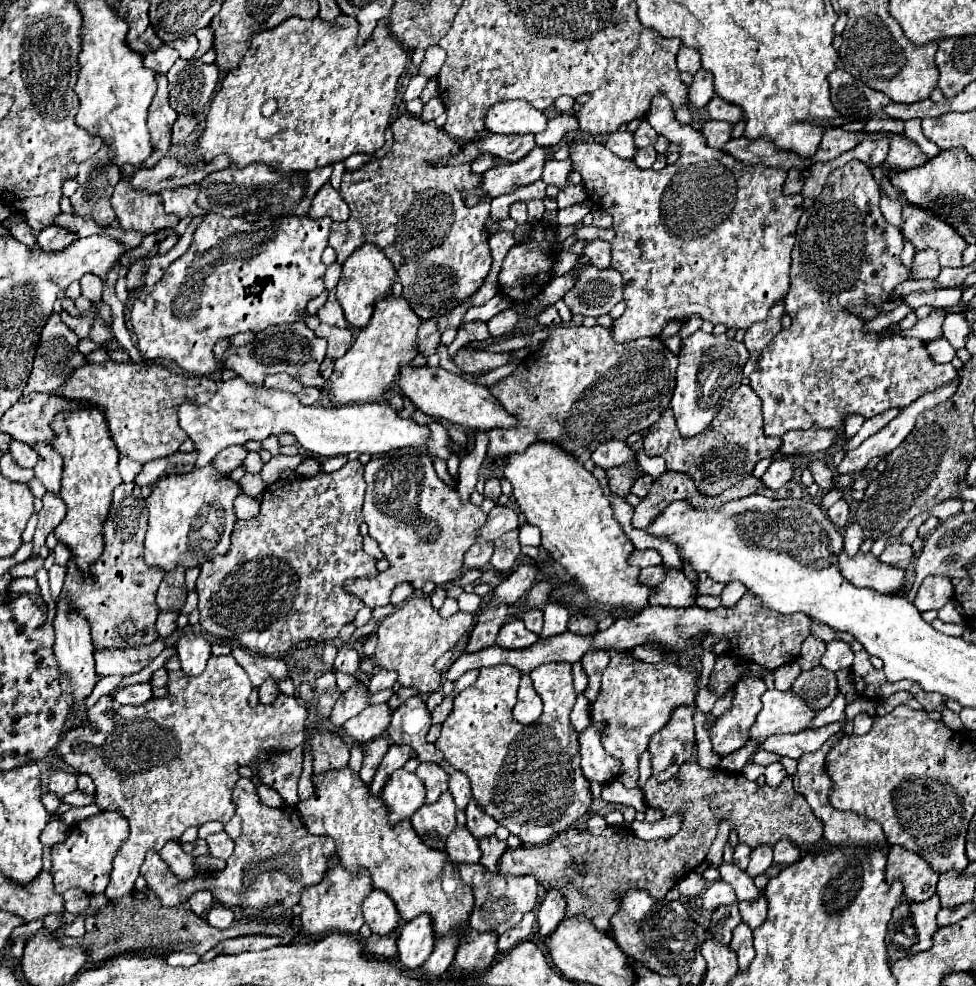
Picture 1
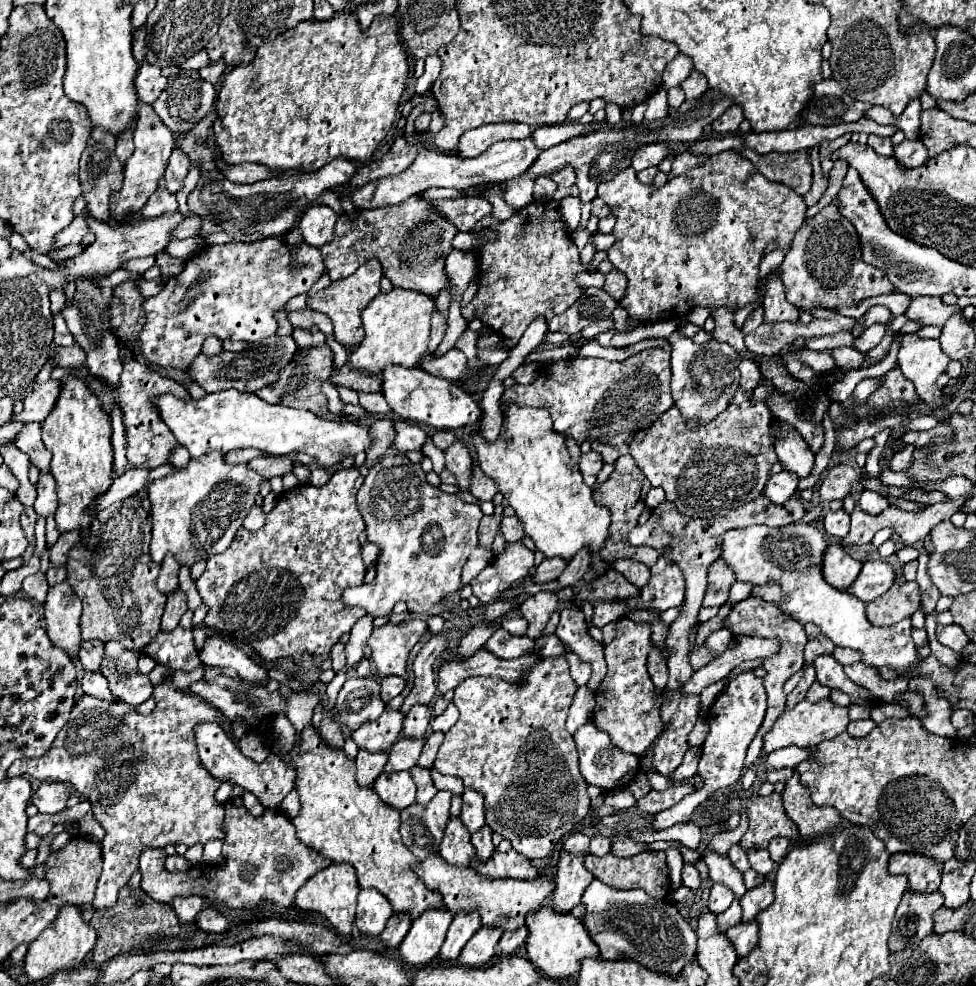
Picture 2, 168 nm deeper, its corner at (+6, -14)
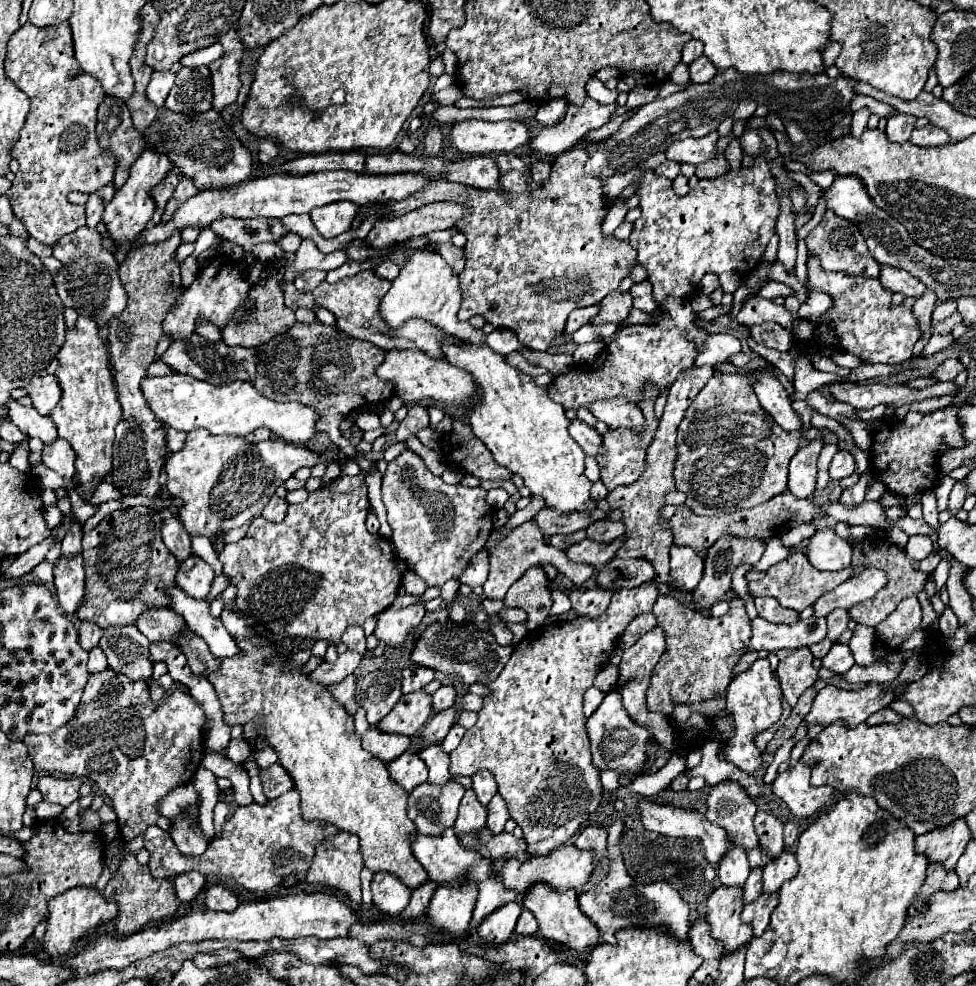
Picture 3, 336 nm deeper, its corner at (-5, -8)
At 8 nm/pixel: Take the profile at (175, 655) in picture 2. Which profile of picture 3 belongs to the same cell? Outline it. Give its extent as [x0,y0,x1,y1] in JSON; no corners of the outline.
[136,606,184,642]

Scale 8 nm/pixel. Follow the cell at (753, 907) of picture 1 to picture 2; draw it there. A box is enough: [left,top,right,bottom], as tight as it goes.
[741,880,773,922]

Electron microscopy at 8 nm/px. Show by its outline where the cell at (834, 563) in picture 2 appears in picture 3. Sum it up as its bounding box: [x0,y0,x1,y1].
[808,528,852,570]

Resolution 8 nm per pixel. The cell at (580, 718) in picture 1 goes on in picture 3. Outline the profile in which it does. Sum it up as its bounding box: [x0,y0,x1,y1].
[584,688,604,716]

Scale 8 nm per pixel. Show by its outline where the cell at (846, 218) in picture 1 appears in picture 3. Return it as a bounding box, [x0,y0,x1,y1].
[806,210,880,278]

